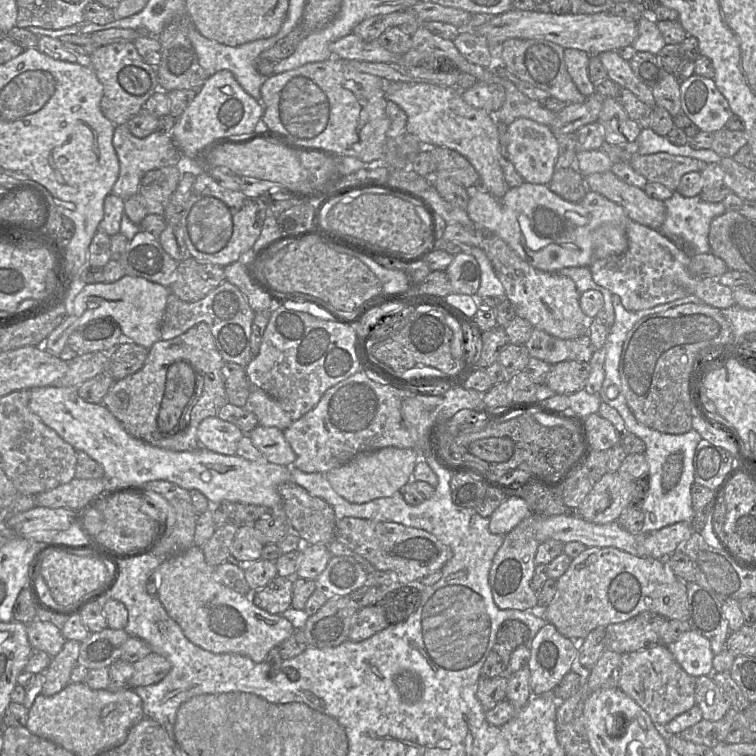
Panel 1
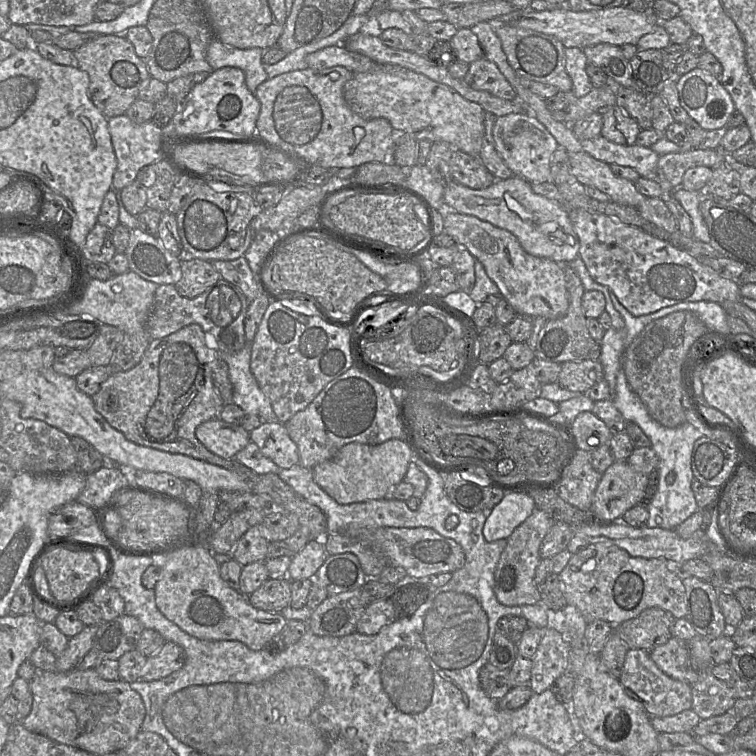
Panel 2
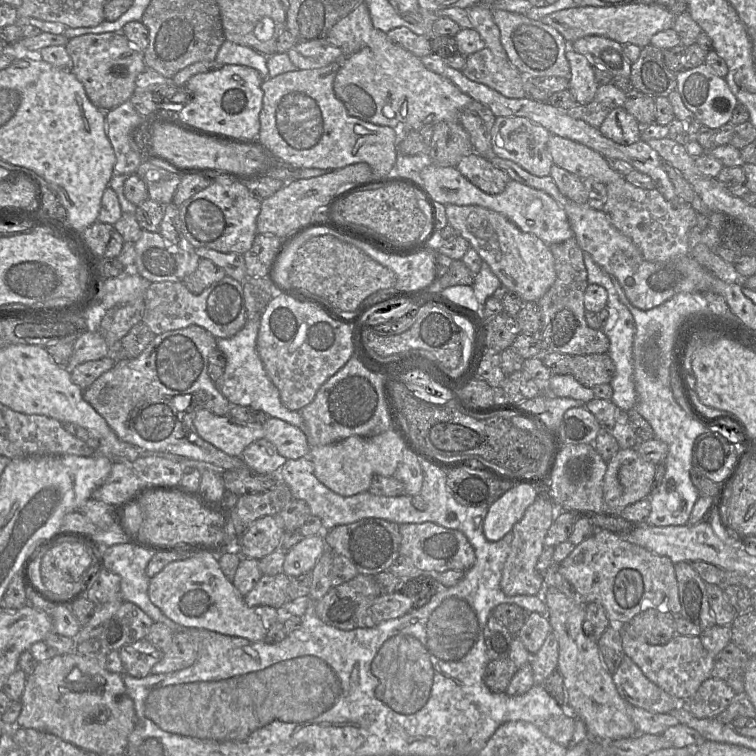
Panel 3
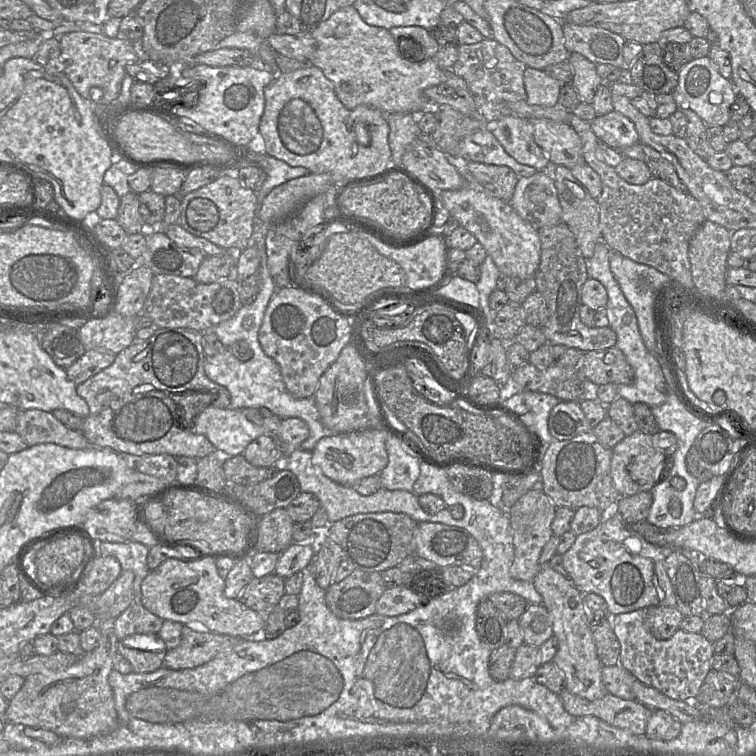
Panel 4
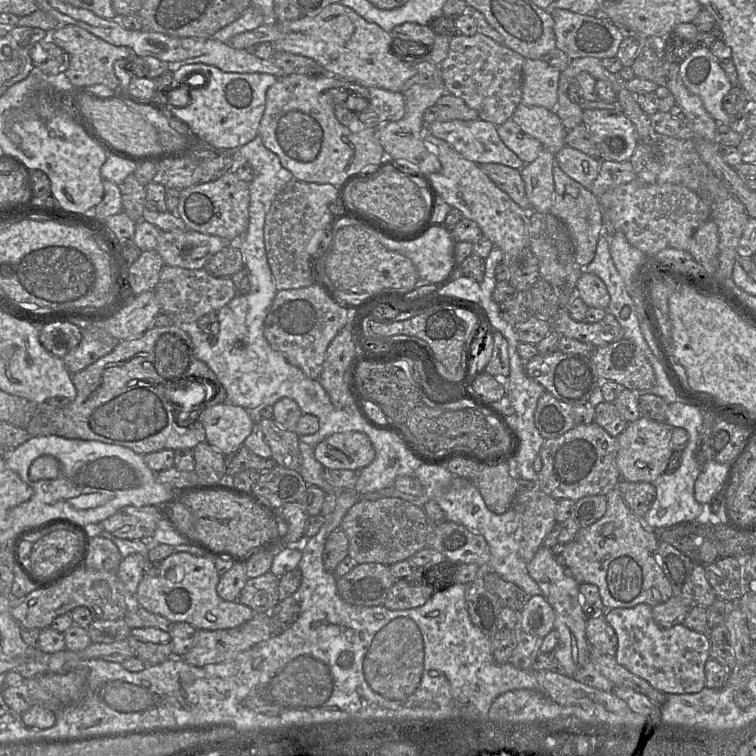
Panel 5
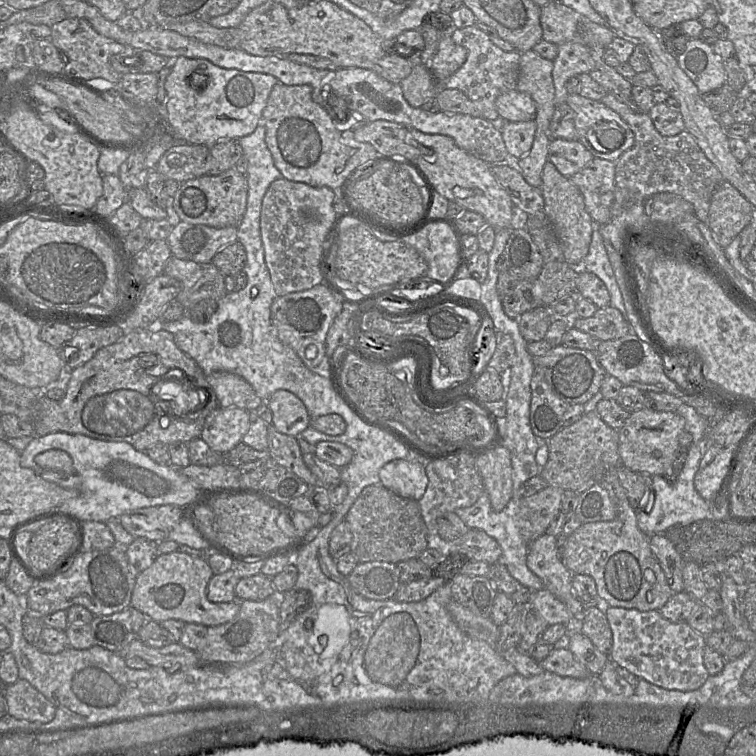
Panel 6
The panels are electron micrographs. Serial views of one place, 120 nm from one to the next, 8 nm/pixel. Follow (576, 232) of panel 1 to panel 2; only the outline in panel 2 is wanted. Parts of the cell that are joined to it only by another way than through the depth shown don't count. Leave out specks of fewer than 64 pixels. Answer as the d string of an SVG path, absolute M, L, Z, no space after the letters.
M512 176L496 180L486 189L477 190L451 181L444 186L445 210L475 216L482 221L507 230L530 255L569 264L579 256L579 239L567 212L556 202L536 194L526 180Z

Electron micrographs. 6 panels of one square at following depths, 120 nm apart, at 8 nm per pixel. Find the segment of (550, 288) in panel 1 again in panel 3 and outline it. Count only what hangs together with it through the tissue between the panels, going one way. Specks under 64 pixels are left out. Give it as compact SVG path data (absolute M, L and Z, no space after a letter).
M447 204L445 205L445 211L448 224L469 242L470 247L488 264L492 272L501 281L501 284L508 290L517 293L524 302L538 302L555 282L556 272L550 246L535 235L523 232L502 214L481 206Z

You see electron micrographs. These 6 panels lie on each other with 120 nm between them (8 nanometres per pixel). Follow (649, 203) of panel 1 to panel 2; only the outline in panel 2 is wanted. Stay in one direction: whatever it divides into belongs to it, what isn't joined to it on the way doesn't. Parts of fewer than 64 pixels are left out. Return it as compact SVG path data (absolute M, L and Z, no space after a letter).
M585 151L569 153L570 173L585 187L607 194L611 201L637 208L646 197L628 179L616 176L609 164L599 161Z

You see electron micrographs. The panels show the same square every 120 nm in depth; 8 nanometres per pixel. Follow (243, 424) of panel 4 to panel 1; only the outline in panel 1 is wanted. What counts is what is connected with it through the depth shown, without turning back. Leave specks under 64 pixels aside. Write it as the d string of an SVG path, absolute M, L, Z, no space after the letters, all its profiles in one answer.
M218 416L203 419L197 428L199 444L212 452L235 455L244 433L233 423Z

